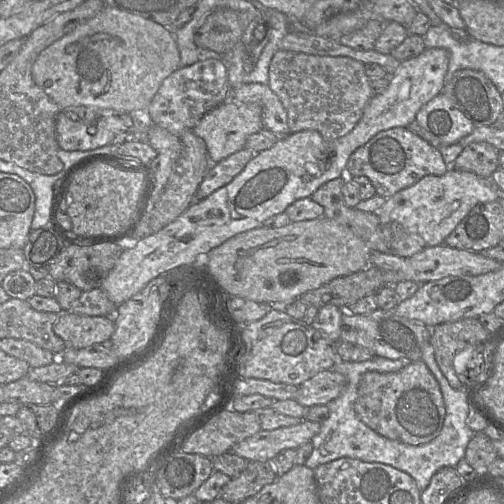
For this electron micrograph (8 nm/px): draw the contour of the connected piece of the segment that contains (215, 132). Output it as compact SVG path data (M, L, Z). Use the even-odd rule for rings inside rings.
M229 99L207 112L197 125L192 128L192 131L196 136L204 140L208 158L211 164L215 164L245 148L248 136L263 128L262 108L259 104L243 103Z

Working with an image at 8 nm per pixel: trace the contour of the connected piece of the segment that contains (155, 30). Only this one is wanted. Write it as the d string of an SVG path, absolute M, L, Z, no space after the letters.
M109 5L45 48L32 66L34 82L60 109L91 106L146 112L163 80L176 71L180 52L172 29Z

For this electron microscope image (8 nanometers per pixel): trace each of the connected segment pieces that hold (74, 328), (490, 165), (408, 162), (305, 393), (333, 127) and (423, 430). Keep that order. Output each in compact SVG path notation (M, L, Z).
M62 312L53 325L54 333L60 337L67 348L81 349L93 344L104 343L110 339L115 330L112 317L86 316L71 312Z
M487 142L471 143L463 149L453 167L490 179L493 172L498 169L499 154L500 151Z
M395 127L376 134L365 145L355 150L346 165L346 176L367 177L376 195L389 198L411 187L427 175L442 176L448 171L438 148L405 127Z
M325 370L299 385L295 400L309 408L314 405L326 405L338 398L347 385L347 378L335 370Z
M279 50L273 56L269 65L268 86L277 94L287 111L291 133L312 129L318 131L326 141L334 141L352 131L373 97L363 63L350 57L319 56L287 50Z
M420 359L397 372L366 372L362 375L355 401L359 418L376 433L413 446L435 439L443 427L446 408L440 385Z

